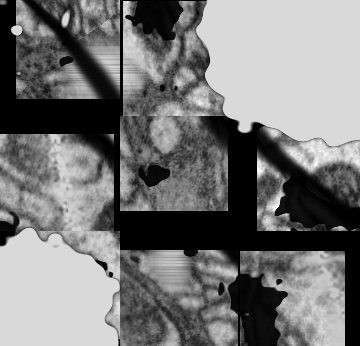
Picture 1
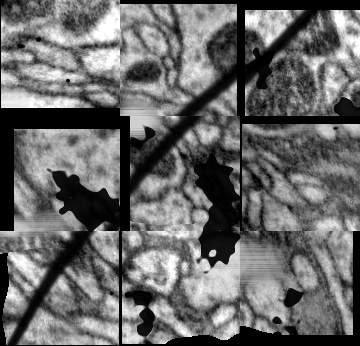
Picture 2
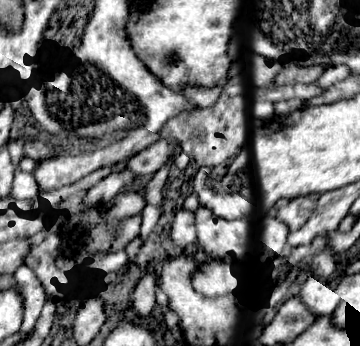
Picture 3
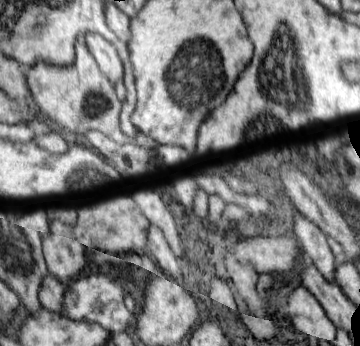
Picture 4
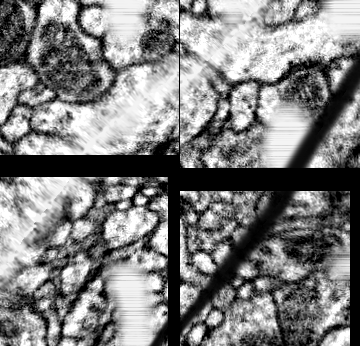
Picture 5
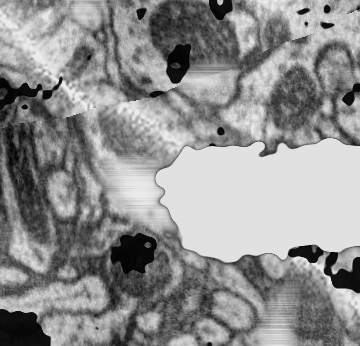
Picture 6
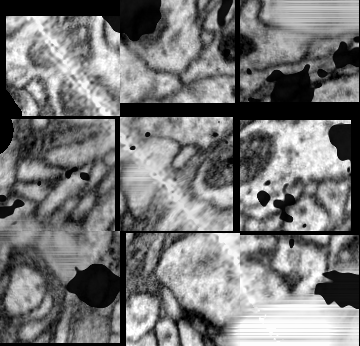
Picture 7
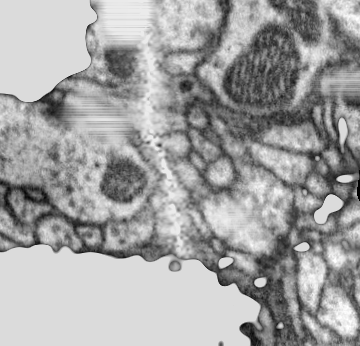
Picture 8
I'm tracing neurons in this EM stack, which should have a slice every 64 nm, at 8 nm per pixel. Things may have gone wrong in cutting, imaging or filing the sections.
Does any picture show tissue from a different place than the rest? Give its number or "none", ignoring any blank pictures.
5

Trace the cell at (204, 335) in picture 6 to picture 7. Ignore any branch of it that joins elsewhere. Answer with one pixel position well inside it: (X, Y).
(165, 329)

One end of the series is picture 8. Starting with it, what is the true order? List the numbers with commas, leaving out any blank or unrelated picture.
8, 3, 7, 2, 4, 1, 6

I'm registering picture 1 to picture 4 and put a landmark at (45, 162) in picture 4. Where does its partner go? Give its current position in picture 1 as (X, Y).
(310, 285)

